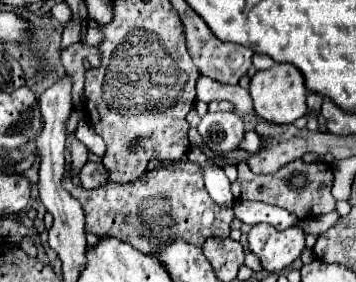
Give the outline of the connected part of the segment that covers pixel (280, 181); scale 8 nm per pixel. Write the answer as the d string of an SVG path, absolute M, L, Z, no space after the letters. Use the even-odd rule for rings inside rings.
M298 158L289 165L285 165L283 169L279 169L273 175L255 175L249 171L249 167L243 163L237 167L239 177L235 183L231 183L231 193L237 201L261 201L261 203L269 203L269 205L277 205L287 209L289 213L293 213L299 219L309 219L315 215L323 215L327 211L335 209L335 199L331 195L331 187L333 187L333 169L327 163L305 163L302 158ZM293 175L303 175L307 179L305 187L301 189L291 189L289 179Z

